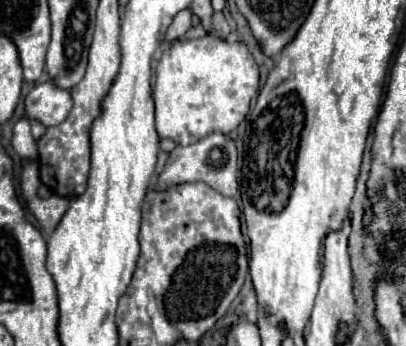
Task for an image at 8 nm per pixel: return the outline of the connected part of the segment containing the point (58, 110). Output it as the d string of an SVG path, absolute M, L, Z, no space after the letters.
M52 81L36 85L26 95L26 115L28 119L38 119L46 127L60 125L72 109L70 91L56 87Z

